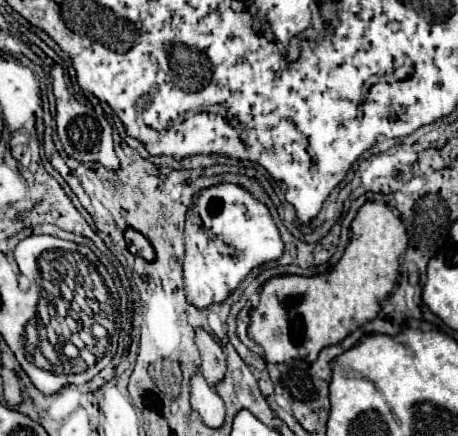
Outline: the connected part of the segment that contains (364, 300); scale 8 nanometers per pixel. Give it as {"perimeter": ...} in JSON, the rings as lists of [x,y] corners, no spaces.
{"perimeter":[[[365,202],[353,224],[351,242],[341,260],[325,274],[317,276],[273,276],[261,286],[261,302],[251,310],[249,338],[263,350],[267,362],[287,362],[293,358],[313,362],[321,348],[339,344],[361,324],[373,320],[397,280],[399,256],[407,250],[403,222],[383,202]]]}

